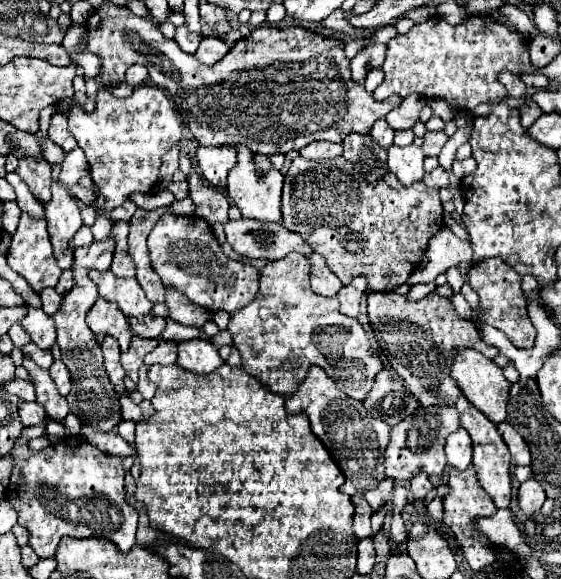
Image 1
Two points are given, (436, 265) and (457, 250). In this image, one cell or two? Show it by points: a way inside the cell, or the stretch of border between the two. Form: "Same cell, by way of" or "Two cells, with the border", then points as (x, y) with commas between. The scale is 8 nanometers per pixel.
Same cell, by way of (446, 257)

